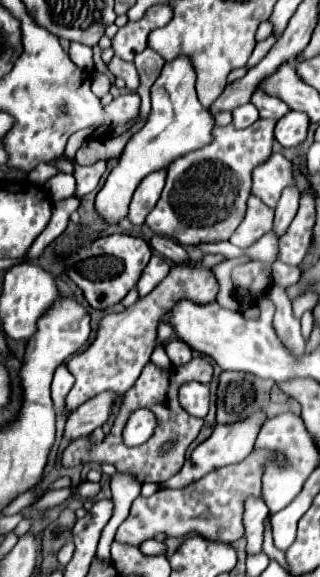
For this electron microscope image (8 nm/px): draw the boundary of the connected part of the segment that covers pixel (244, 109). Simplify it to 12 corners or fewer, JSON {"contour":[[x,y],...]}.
{"contour":[[254,104],[234,108],[234,126],[248,128],[258,118]]}

